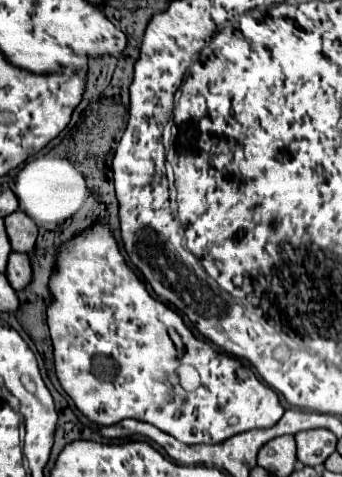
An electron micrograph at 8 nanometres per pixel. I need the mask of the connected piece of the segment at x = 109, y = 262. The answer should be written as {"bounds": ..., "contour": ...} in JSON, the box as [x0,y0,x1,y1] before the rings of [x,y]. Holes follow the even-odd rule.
{"bounds":[46,223,284,445],"contour":[[[96,223],[58,247],[48,289],[52,301],[46,309],[46,321],[53,345],[56,377],[78,411],[92,423],[108,427],[122,419],[138,419],[174,435],[180,443],[202,445],[222,443],[238,433],[266,429],[280,421],[284,409],[274,389],[264,385],[240,359],[224,355],[214,345],[196,339],[176,311],[150,297],[146,283],[126,265],[110,225]],[[180,365],[192,365],[200,373],[198,389],[188,393],[180,387],[178,375],[174,373]]]}

